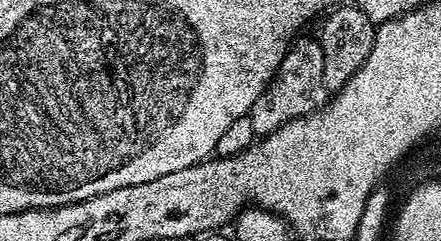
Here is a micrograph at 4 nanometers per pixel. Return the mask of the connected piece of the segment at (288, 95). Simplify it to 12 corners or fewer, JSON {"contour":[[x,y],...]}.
{"contour":[[318,39],[288,47],[249,115],[256,137],[329,99]]}

